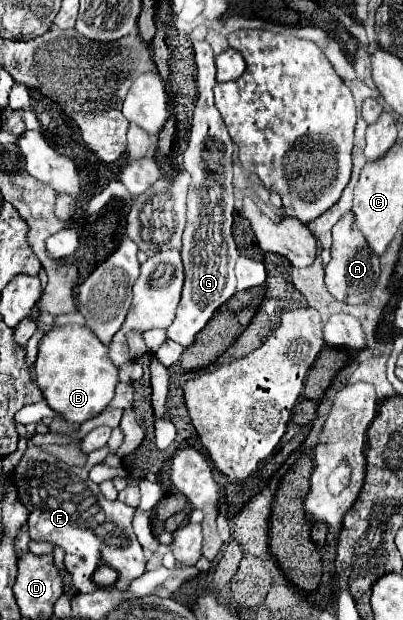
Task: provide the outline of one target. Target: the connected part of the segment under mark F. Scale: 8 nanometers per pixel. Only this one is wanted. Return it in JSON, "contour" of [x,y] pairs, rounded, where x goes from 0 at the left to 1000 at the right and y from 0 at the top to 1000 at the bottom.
{"contour":[[[69,718],[60,737],[40,750],[40,782],[55,811],[74,821],[69,853],[79,873],[114,873],[159,885],[159,911],[179,924],[184,947],[199,956],[228,956],[243,950],[228,937],[243,905],[293,921],[283,947],[298,953],[318,950],[318,944],[357,924],[362,898],[328,856],[337,821],[298,808],[268,808],[248,785],[218,773],[213,750],[174,753],[124,731],[99,727],[99,721]]]}

